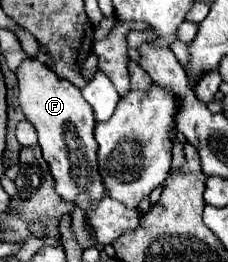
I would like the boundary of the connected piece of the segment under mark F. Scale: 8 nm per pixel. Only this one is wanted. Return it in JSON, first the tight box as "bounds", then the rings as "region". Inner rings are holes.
{"bounds":[18,59,104,209],"region":[[[24,59],[18,67],[18,103],[26,117],[36,127],[38,143],[42,147],[44,159],[50,165],[52,177],[56,181],[56,191],[66,201],[76,201],[80,209],[88,209],[96,203],[104,193],[104,185],[100,181],[96,151],[98,145],[94,141],[94,111],[90,103],[80,95],[80,89],[74,87],[68,79],[58,77],[48,65],[38,59]]]}

